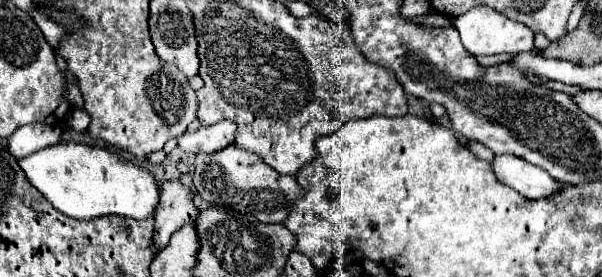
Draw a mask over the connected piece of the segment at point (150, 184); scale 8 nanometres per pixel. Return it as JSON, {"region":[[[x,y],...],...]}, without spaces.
{"region":[[[64,142],[30,154],[28,158],[18,160],[18,164],[26,172],[30,184],[36,186],[56,210],[70,218],[90,220],[118,214],[144,220],[154,216],[160,206],[160,186],[156,184],[154,174],[108,148]]]}

